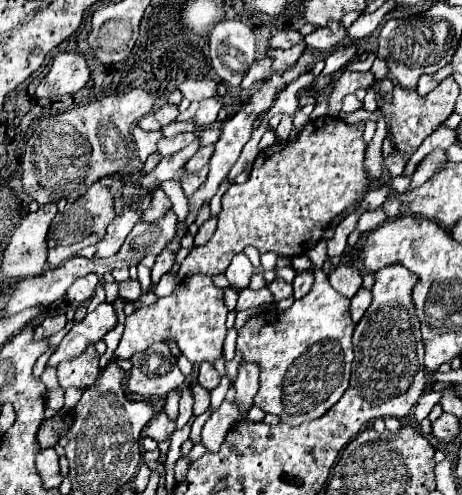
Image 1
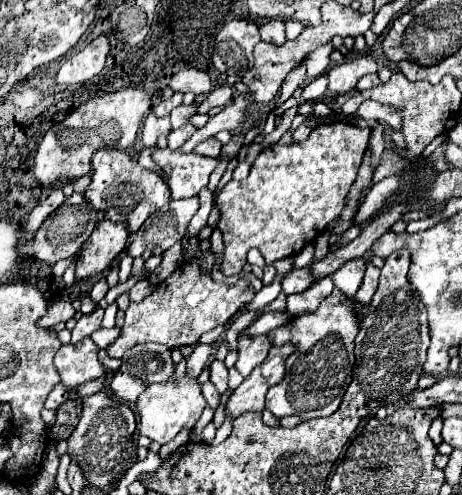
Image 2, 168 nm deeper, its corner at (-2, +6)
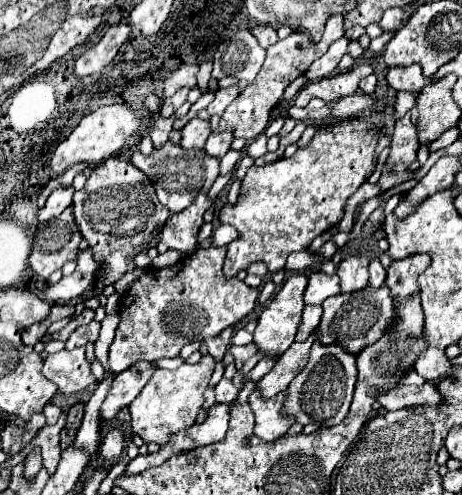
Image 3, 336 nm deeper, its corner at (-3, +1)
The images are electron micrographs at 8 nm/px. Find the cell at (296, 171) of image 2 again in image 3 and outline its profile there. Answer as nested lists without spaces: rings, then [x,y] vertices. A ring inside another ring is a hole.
[[[343,119],[333,125],[321,127],[311,143],[303,149],[297,149],[295,155],[283,157],[275,163],[265,167],[251,167],[241,181],[241,195],[237,205],[225,205],[219,211],[221,223],[233,225],[239,231],[239,239],[229,245],[227,259],[225,259],[225,275],[235,277],[241,269],[247,269],[255,261],[263,261],[269,273],[277,273],[285,267],[285,259],[295,251],[309,249],[311,241],[325,233],[327,229],[335,227],[343,219],[347,199],[365,183],[365,179],[375,171],[375,147],[379,135],[369,133],[369,123],[359,119]]]

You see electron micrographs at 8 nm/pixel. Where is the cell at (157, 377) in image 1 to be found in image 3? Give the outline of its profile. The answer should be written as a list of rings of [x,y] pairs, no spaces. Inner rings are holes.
[[[139,361],[133,367],[129,367],[127,371],[115,375],[115,379],[111,383],[111,389],[107,393],[107,399],[101,405],[101,419],[109,421],[123,407],[131,405],[131,401],[141,393],[141,389],[149,381],[151,373],[155,373],[153,365],[145,363],[145,361]]]

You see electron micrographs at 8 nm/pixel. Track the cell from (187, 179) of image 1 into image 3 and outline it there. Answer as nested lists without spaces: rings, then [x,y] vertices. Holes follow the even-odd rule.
[[[167,141],[159,149],[153,149],[151,155],[135,151],[129,161],[149,177],[149,181],[155,185],[159,201],[171,213],[181,213],[183,209],[187,209],[187,205],[191,205],[199,193],[207,193],[219,177],[219,159],[207,155],[203,149],[183,149],[181,145],[171,141]]]

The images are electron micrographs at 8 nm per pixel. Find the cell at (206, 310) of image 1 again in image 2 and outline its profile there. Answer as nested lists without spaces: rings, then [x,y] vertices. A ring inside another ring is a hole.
[[[180,264],[156,290],[144,298],[140,304],[130,304],[126,310],[126,322],[122,326],[120,338],[108,348],[112,358],[122,358],[126,350],[142,342],[158,342],[168,348],[178,348],[184,344],[198,344],[202,334],[226,324],[240,308],[254,296],[248,282],[238,282],[234,286],[216,284],[210,274],[200,274],[198,264]]]

